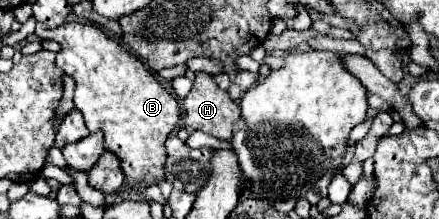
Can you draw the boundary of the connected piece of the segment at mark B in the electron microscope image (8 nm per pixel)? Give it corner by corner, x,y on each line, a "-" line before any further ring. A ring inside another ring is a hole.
36,23
34,35
54,39
62,45
62,51
56,55
56,65
76,81
74,105
84,115
90,133
104,133
104,149
118,157
132,191
144,191
148,187
142,183
146,175
162,181
166,163
164,141
178,127
182,115
176,97
134,55
96,25
64,23
56,29
48,29

